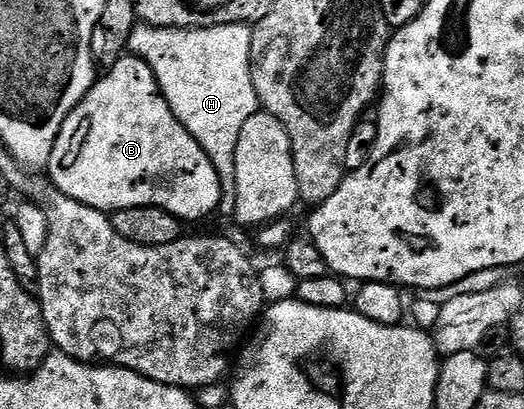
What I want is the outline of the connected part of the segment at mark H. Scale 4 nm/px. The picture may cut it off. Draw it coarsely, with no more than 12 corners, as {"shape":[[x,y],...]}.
{"shape":[[245,23],[137,25],[127,51],[237,205],[237,137],[260,110]]}

